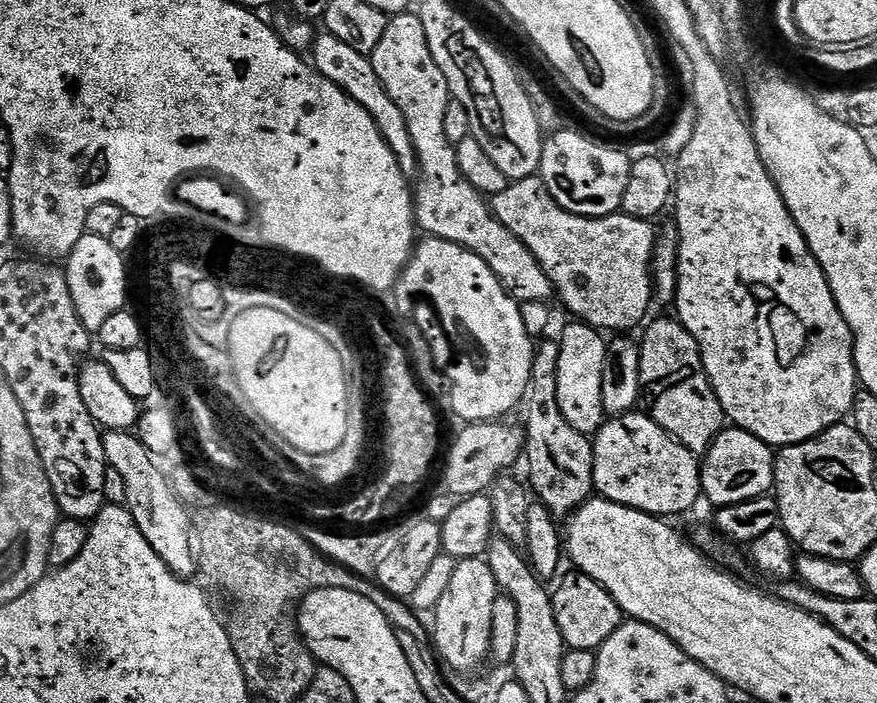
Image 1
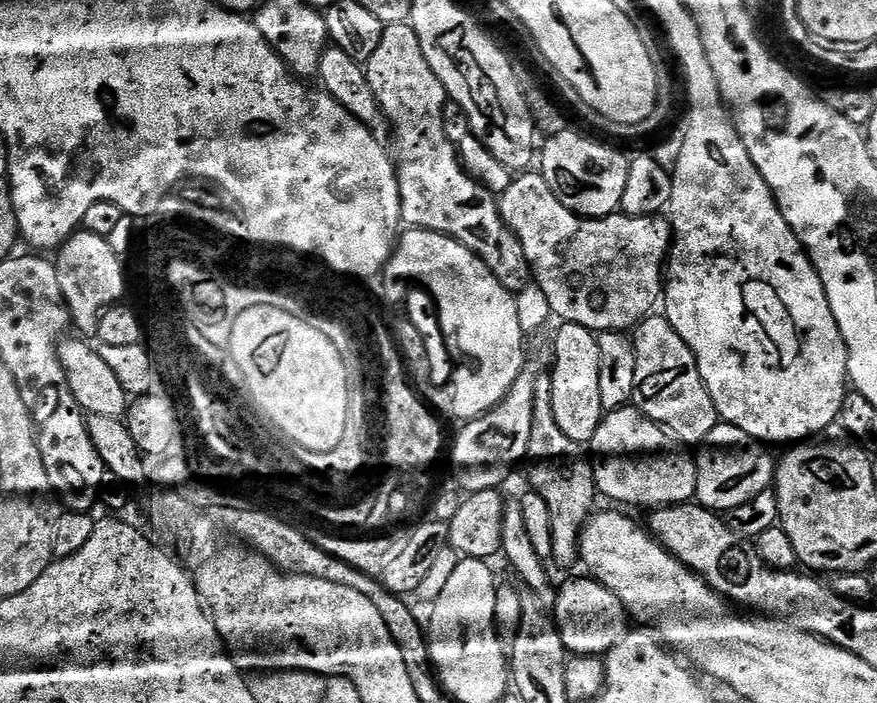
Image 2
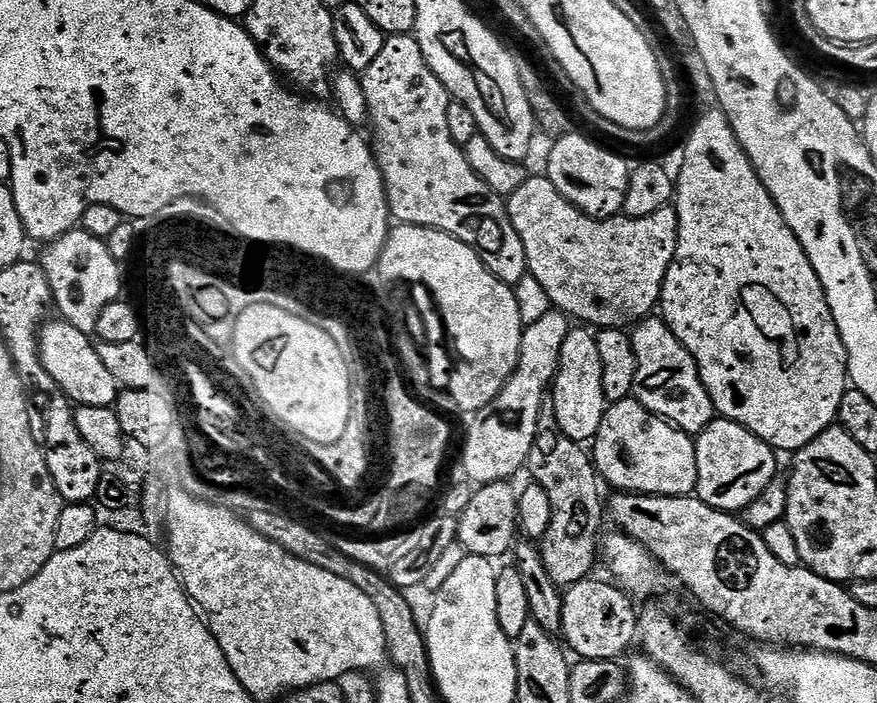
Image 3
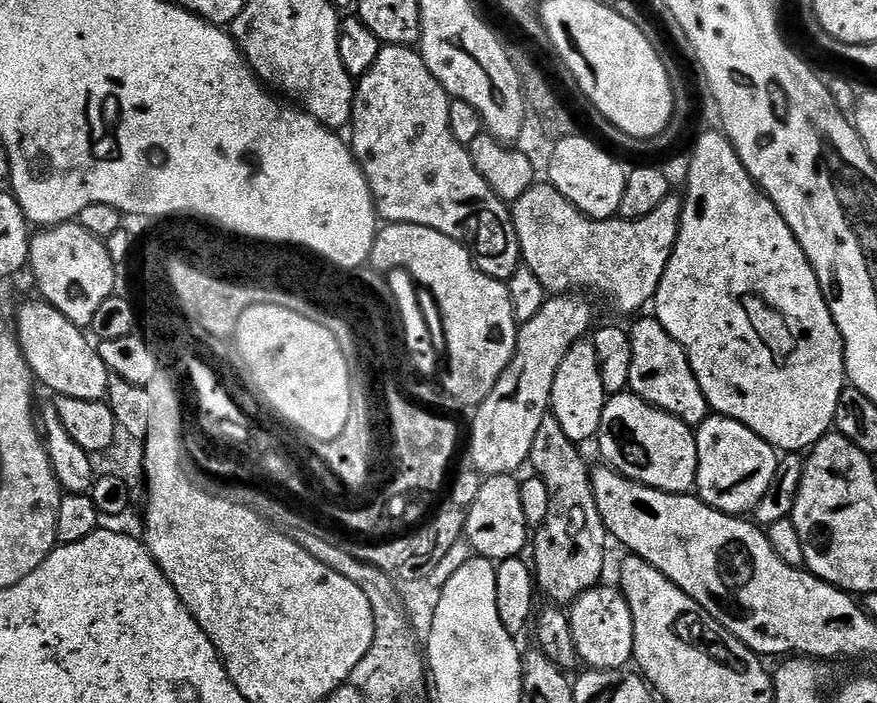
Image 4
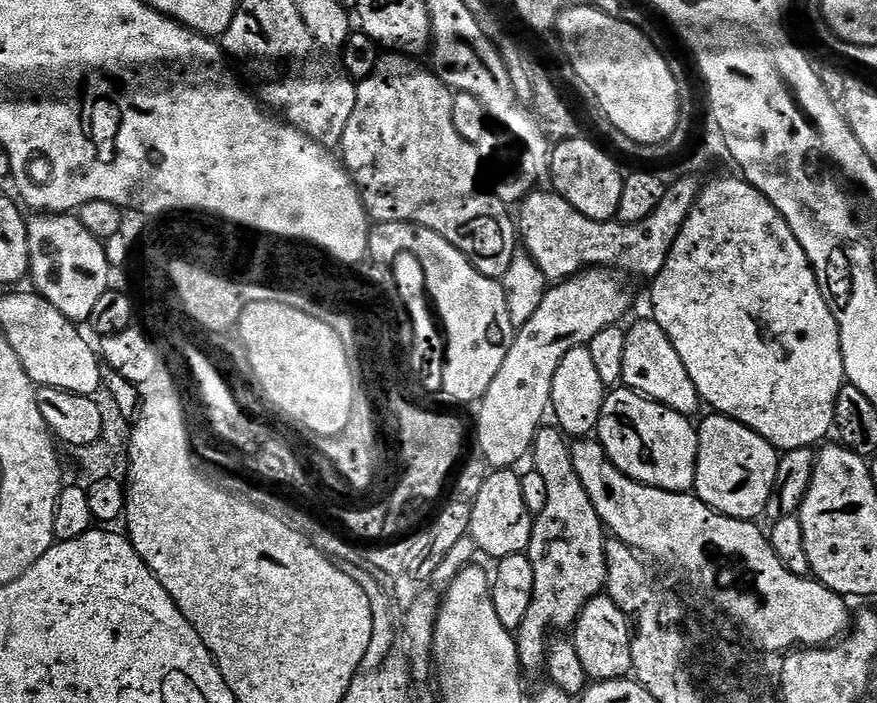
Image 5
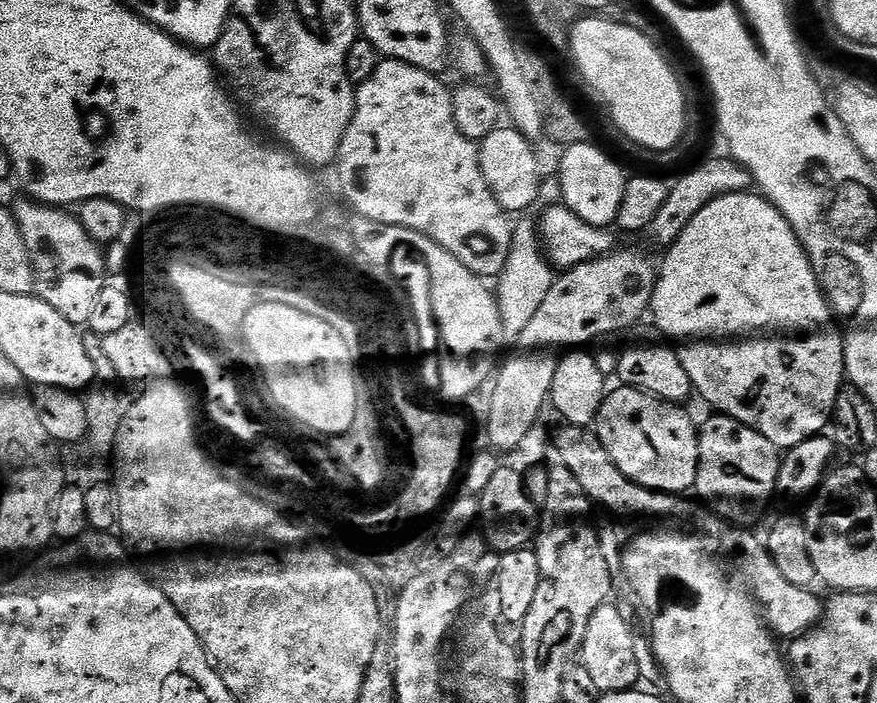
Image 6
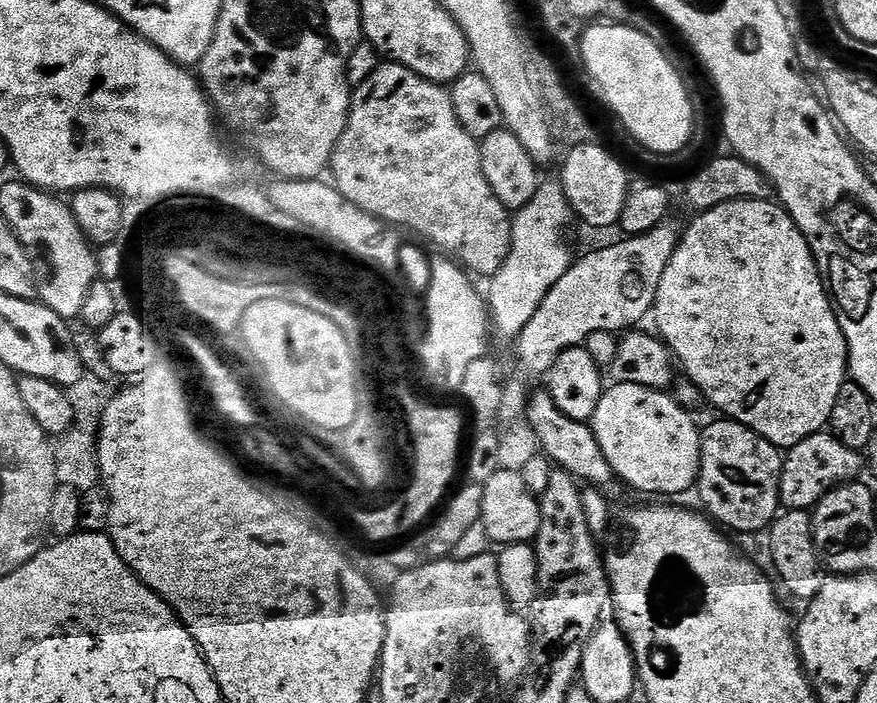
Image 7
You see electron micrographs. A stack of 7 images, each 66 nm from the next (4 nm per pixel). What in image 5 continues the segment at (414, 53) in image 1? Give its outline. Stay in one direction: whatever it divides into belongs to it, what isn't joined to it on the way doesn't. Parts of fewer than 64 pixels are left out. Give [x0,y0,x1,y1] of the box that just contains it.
[338,54,518,280]

